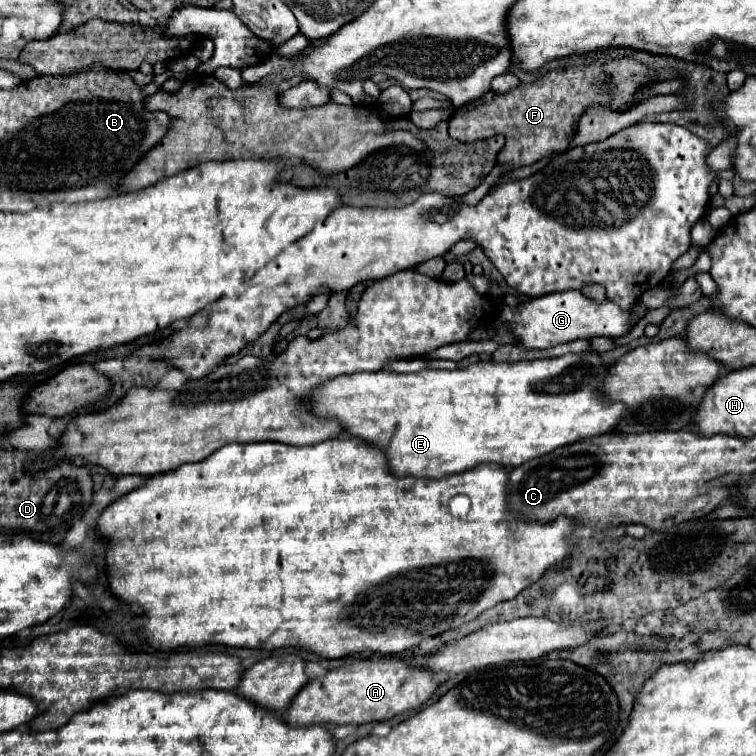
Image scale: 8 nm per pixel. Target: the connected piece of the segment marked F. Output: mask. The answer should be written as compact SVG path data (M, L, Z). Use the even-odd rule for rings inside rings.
M619 60L611 64L593 64L581 68L555 70L545 74L533 84L521 84L507 94L487 92L481 100L457 108L449 120L449 136L459 142L475 142L497 134L507 136L505 148L497 156L497 164L505 170L519 166L531 166L541 158L557 152L565 152L577 132L577 122L583 110L595 102L609 106L611 110L631 108L631 98L639 88L647 84L647 68L633 60ZM583 84L583 88L581 88ZM507 150L507 152L505 152Z

